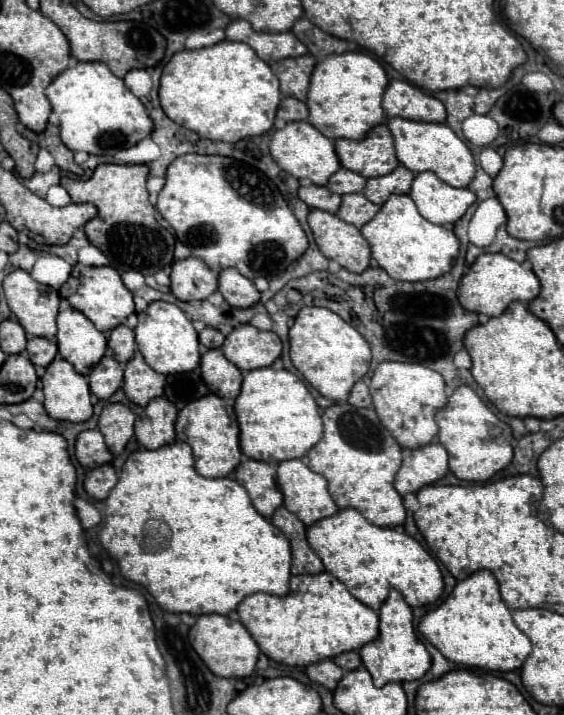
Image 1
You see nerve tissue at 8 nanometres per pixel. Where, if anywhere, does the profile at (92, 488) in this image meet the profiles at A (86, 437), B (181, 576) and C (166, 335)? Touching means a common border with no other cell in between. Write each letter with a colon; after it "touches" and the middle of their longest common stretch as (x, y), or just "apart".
A: touches (99, 465)
B: touches (111, 488)
C: apart

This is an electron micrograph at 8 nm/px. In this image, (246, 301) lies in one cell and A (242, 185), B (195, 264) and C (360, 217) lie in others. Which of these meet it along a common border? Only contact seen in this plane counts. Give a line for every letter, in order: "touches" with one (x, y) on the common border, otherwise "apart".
A: touches (237, 271)
B: touches (217, 282)
C: apart

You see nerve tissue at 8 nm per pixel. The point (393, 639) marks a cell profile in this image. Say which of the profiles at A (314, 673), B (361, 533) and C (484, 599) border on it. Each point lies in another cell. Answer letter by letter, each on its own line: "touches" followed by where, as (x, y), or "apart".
A: apart
B: touches (401, 595)
C: touches (419, 635)

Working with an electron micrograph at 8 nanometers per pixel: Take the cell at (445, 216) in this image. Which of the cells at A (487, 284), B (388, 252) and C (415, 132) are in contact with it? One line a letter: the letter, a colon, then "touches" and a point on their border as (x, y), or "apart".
A: apart
B: touches (425, 217)
C: touches (441, 179)

